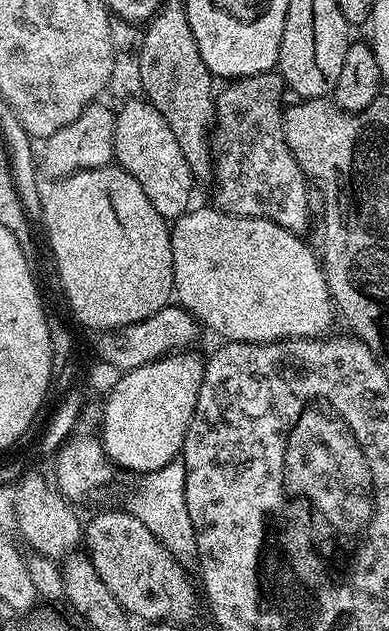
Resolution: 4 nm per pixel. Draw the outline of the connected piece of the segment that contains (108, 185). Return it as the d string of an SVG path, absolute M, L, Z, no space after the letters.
M112 163L100 169L86 169L68 177L58 178L52 185L55 186L48 193L46 190L43 197L41 222L43 221L44 227L47 228L47 241L51 244L51 253L55 256L55 269L59 272L59 285L63 288L64 295L67 296L67 305L71 308L72 315L87 329L110 331L149 319L154 313L164 309L172 300L175 292L171 225L168 218L161 216L157 207L153 207L153 203L149 203L145 191L141 191L141 183L137 183L137 179L133 179L133 175L129 175L124 169L120 169L118 164Z

